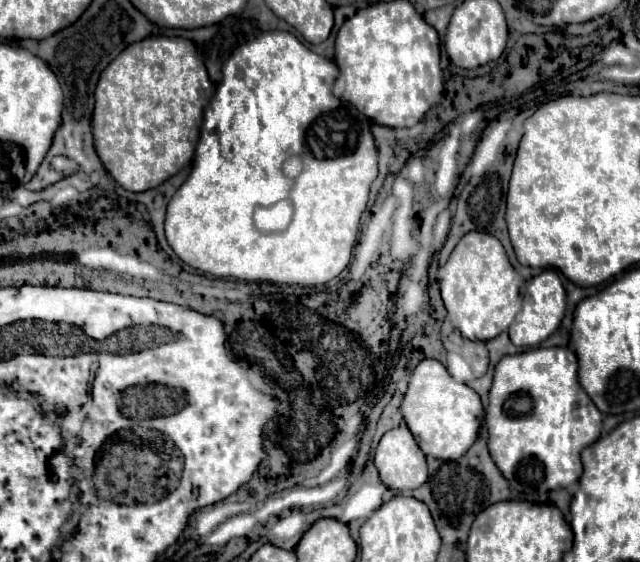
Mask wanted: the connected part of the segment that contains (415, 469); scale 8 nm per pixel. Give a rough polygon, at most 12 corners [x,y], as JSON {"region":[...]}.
{"region":[[405,422],[375,450],[381,482],[413,490],[427,480],[425,454]]}

